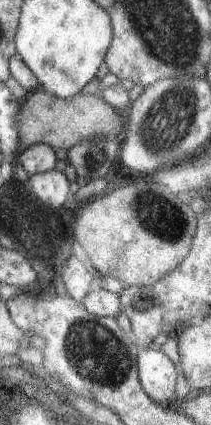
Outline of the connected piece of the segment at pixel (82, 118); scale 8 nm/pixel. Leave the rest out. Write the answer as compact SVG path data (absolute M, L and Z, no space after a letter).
M37 88L25 100L20 102L18 112L18 132L20 134L21 151L31 145L45 143L59 150L69 150L72 146L94 137L106 137L119 140L125 132L124 114L109 106L100 95L85 95L81 92L69 98L56 97Z

